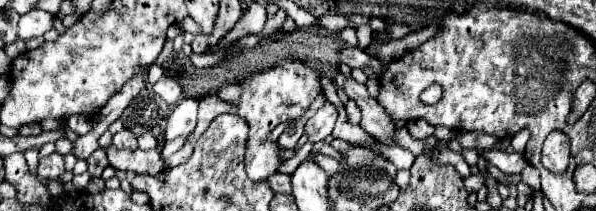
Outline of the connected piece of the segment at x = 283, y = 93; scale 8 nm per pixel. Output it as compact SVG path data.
M284 62L276 68L252 74L242 82L242 96L237 105L237 114L248 118L250 122L250 136L248 136L248 150L246 150L246 174L254 182L268 180L272 174L278 172L282 158L280 158L280 146L276 142L270 142L270 132L280 124L288 120L296 120L306 114L310 104L316 100L316 96L322 94L322 84L318 74L304 66L302 62Z

